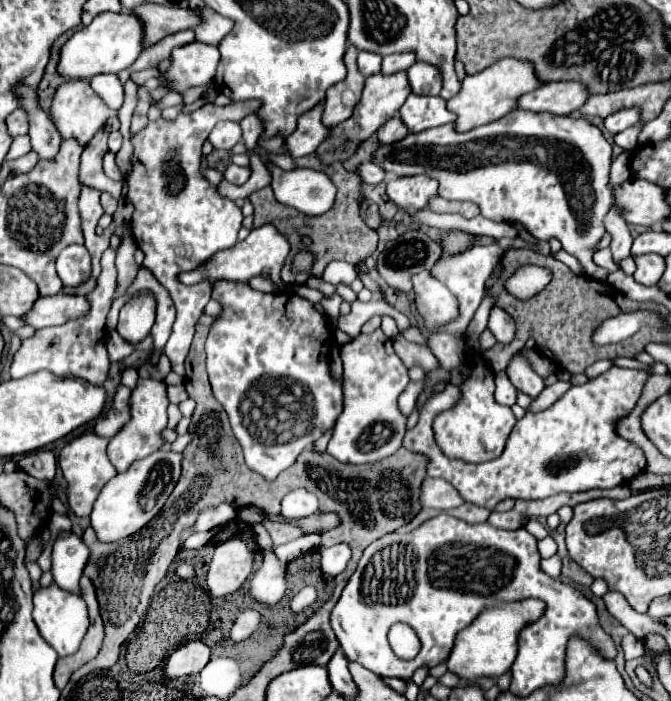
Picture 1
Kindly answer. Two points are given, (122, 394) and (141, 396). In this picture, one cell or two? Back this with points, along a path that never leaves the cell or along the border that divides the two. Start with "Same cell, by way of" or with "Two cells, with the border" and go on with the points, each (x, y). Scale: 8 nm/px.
Two cells, with the border (109, 439), (112, 439), (122, 429), (122, 426), (124, 426), (124, 424), (126, 424), (126, 422), (130, 419), (129, 399), (131, 396), (131, 389)

